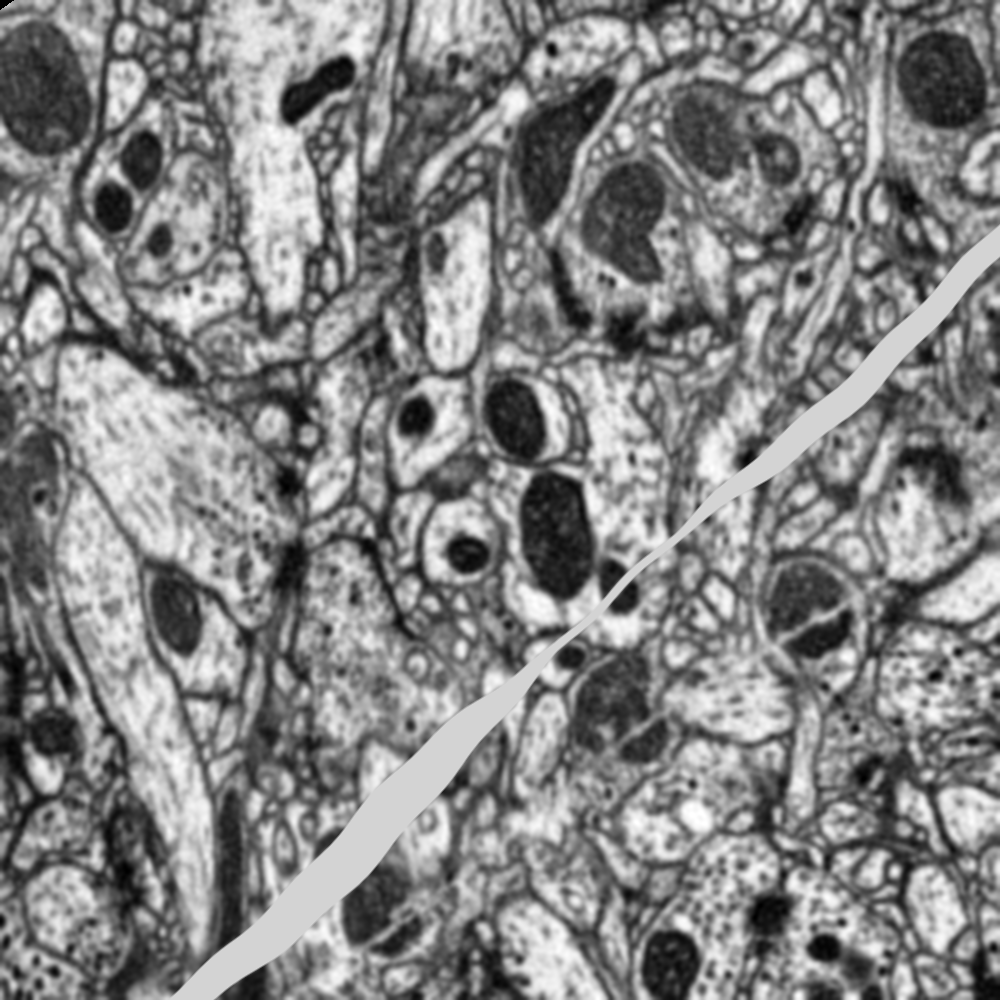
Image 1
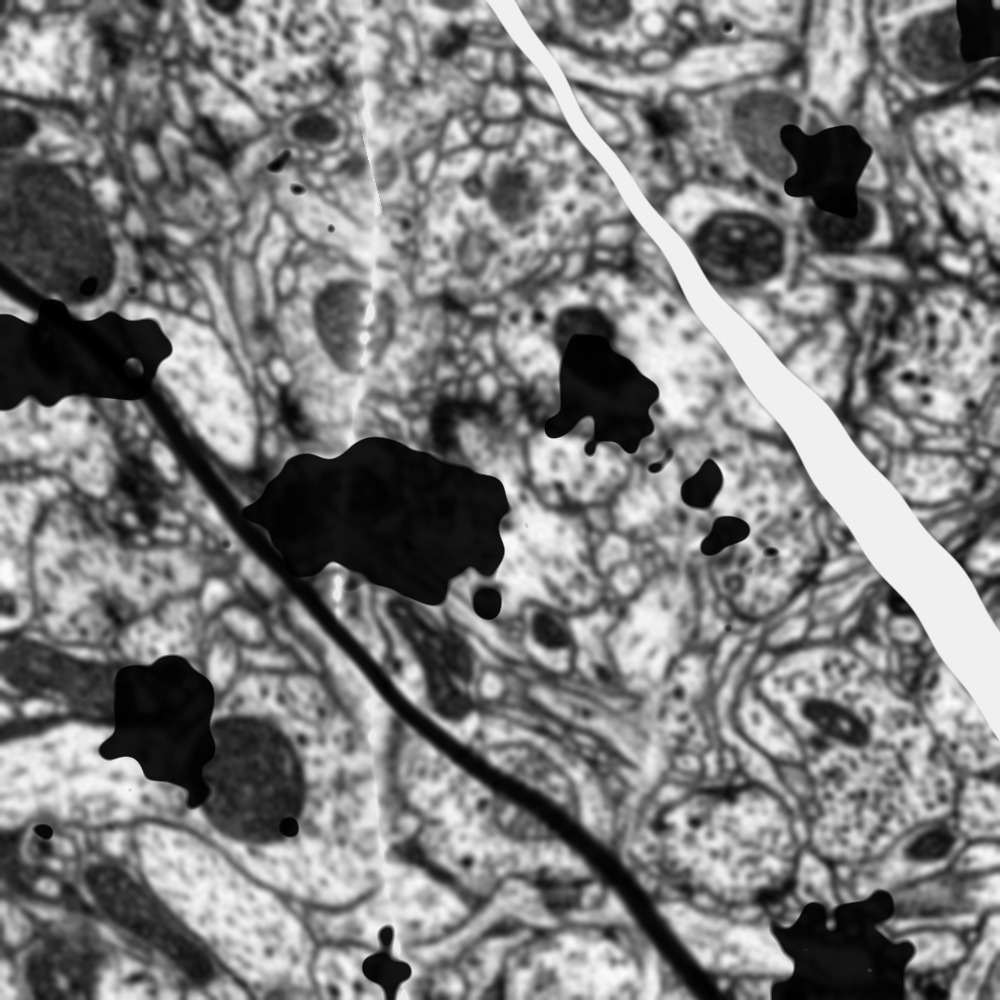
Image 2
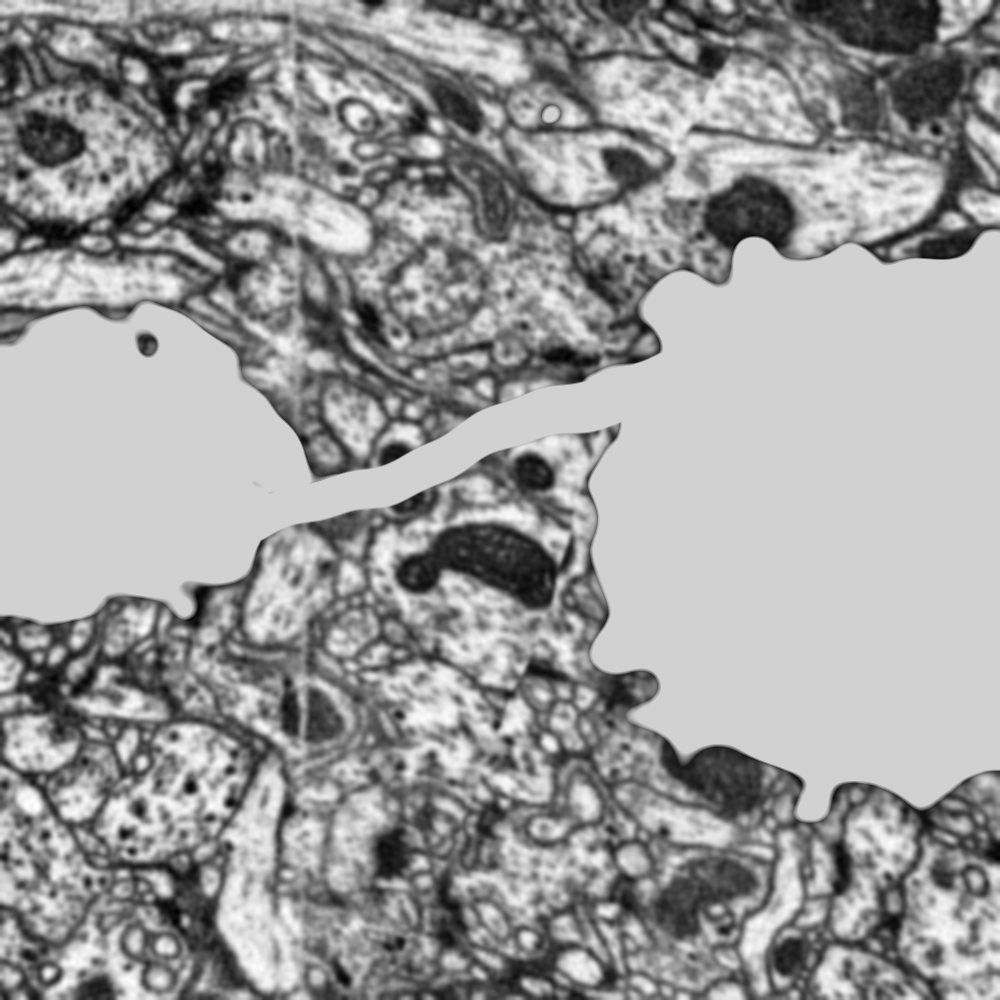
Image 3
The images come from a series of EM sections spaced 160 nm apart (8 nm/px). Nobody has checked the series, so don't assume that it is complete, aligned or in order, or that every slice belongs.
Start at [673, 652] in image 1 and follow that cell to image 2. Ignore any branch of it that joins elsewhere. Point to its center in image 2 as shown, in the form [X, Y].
[625, 579]

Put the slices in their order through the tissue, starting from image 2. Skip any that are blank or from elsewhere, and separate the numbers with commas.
2, 3, 1

